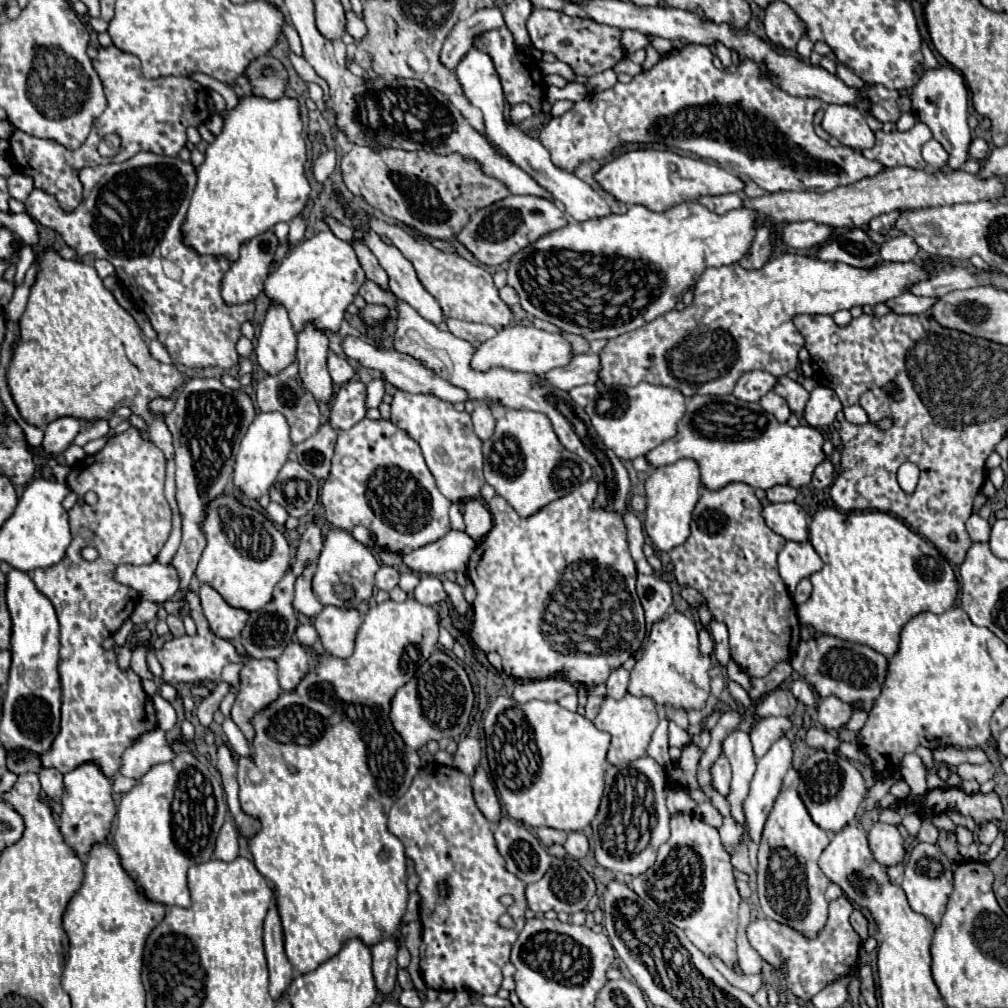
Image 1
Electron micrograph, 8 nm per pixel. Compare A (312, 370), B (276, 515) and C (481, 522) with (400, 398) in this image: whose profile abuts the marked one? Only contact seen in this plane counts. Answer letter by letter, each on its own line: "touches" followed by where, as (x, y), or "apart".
A: apart
B: apart
C: touches (472, 498)

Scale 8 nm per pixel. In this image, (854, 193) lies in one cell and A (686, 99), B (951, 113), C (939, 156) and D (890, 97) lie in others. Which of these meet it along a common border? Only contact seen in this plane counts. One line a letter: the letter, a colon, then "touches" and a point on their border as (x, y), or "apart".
A: touches (827, 190)
B: touches (951, 170)
C: touches (934, 170)
D: apart

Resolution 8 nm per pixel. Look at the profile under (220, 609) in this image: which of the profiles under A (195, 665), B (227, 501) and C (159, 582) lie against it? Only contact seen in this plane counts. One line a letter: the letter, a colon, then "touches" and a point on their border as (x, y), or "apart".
A: touches (208, 622)
B: touches (225, 598)
C: apart

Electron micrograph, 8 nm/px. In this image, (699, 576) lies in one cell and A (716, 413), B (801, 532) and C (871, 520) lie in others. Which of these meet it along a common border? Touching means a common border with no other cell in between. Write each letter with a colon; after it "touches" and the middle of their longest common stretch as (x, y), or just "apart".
A: touches (730, 482)
B: touches (769, 527)
C: touches (797, 616)

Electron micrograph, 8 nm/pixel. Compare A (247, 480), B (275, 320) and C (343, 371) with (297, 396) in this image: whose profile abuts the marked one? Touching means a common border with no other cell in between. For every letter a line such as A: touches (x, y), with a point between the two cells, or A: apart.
A: touches (285, 418)
B: touches (280, 370)
C: apart

